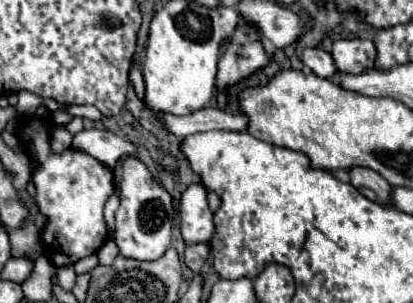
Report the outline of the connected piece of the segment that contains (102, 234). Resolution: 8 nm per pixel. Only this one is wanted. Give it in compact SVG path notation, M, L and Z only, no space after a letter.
M20 117L16 127L20 143L28 145L28 153L32 153L32 159L38 165L32 173L32 179L36 185L38 207L48 217L48 223L42 233L46 255L56 267L64 267L96 253L108 237L102 209L106 199L114 191L112 171L90 155L76 149L68 149L62 155L54 155L46 139L46 131L50 131L50 119Z

